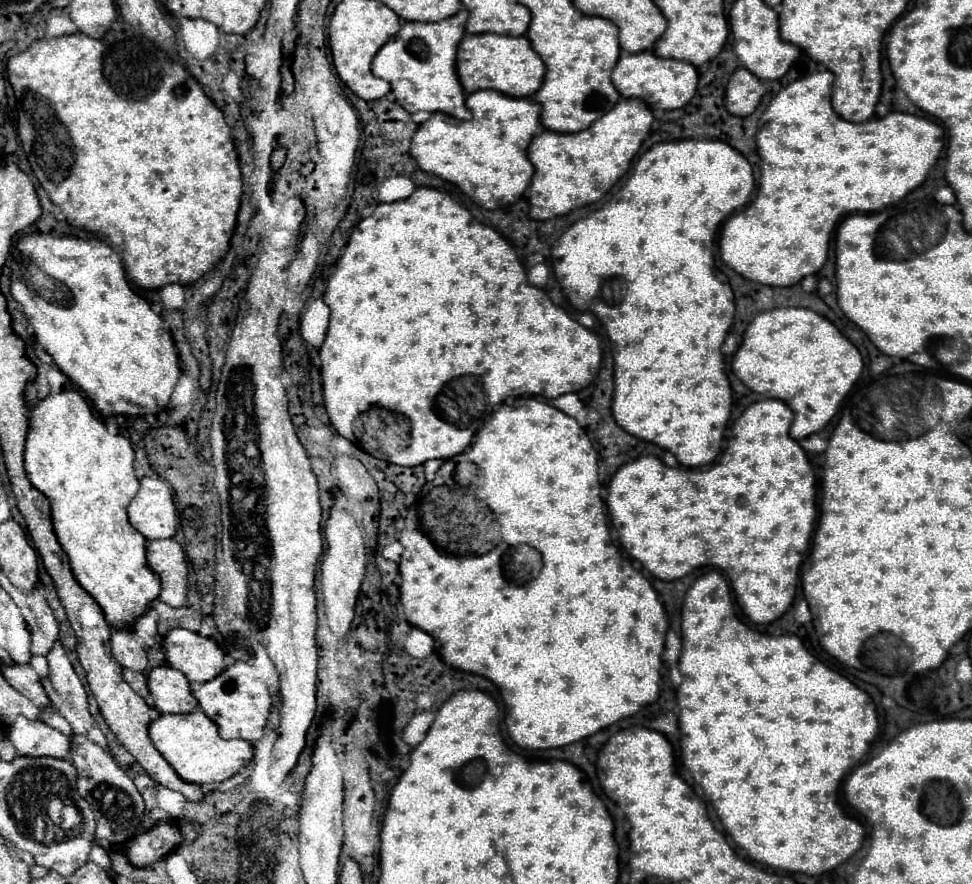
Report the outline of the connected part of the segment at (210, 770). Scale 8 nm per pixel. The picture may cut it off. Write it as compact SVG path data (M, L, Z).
M194 707L188 713L160 713L156 719L148 723L148 737L158 753L168 761L174 773L194 785L204 783L220 783L236 775L250 757L250 743L242 739L220 739L216 733L216 725Z

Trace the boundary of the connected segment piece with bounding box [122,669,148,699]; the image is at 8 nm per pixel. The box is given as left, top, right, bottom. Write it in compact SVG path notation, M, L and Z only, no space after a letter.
M124 669L124 681L140 695L140 697L148 697L148 689L146 689L146 677L142 671L132 671L132 669Z

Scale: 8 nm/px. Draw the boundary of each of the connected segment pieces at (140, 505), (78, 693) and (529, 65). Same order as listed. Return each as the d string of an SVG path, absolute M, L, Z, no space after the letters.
M142 477L138 495L128 503L128 521L146 539L172 537L176 527L174 503L168 483L158 477Z
M54 641L54 645L50 647L48 655L46 655L46 661L48 661L48 679L52 681L52 687L62 695L62 697L68 697L68 699L80 699L80 711L84 715L86 713L86 693L84 693L84 687L80 683L80 679L76 677L70 661L66 659L66 651L64 647L60 645L60 641Z
M464 35L456 49L456 75L464 95L470 95L478 89L494 89L508 97L530 97L542 81L544 65L536 51L532 51L526 37L512 35Z

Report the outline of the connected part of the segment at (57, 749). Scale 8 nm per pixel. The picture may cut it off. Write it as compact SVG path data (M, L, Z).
M22 715L10 725L12 745L20 755L30 757L56 757L64 759L68 753L68 737L56 729L44 725L42 721L30 721Z

